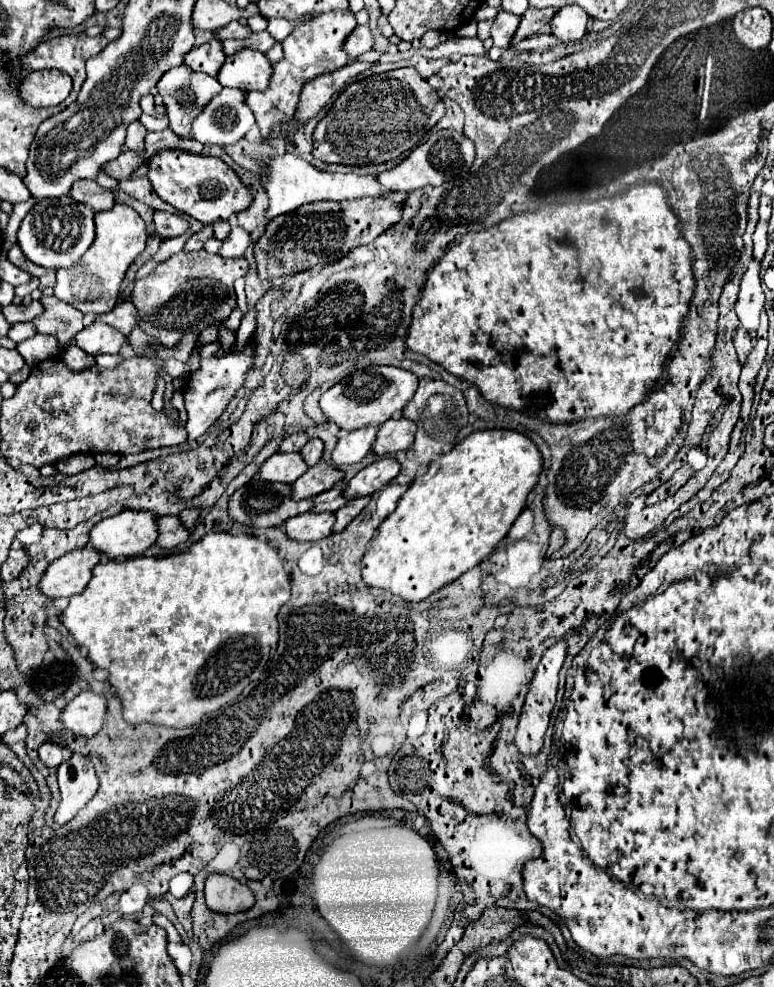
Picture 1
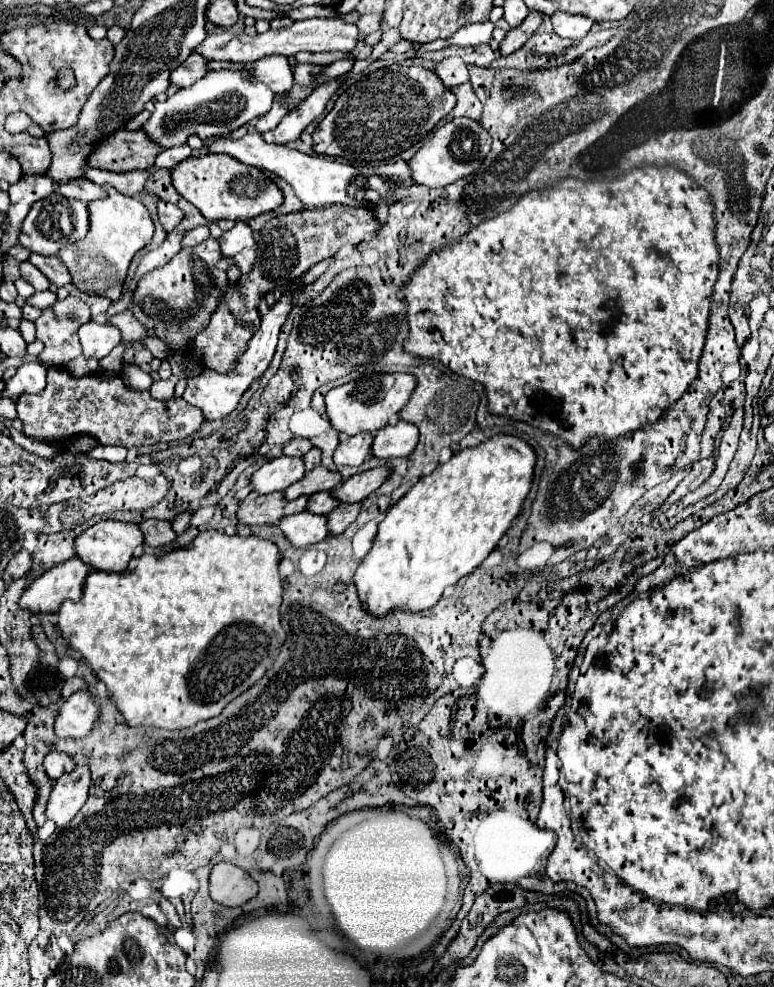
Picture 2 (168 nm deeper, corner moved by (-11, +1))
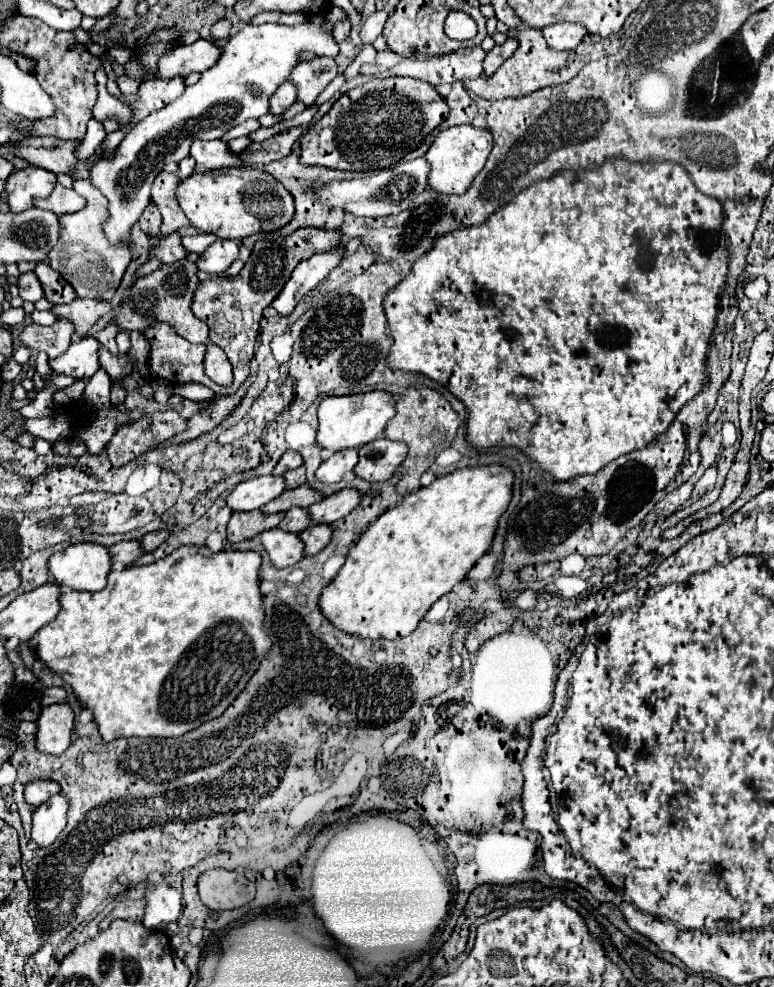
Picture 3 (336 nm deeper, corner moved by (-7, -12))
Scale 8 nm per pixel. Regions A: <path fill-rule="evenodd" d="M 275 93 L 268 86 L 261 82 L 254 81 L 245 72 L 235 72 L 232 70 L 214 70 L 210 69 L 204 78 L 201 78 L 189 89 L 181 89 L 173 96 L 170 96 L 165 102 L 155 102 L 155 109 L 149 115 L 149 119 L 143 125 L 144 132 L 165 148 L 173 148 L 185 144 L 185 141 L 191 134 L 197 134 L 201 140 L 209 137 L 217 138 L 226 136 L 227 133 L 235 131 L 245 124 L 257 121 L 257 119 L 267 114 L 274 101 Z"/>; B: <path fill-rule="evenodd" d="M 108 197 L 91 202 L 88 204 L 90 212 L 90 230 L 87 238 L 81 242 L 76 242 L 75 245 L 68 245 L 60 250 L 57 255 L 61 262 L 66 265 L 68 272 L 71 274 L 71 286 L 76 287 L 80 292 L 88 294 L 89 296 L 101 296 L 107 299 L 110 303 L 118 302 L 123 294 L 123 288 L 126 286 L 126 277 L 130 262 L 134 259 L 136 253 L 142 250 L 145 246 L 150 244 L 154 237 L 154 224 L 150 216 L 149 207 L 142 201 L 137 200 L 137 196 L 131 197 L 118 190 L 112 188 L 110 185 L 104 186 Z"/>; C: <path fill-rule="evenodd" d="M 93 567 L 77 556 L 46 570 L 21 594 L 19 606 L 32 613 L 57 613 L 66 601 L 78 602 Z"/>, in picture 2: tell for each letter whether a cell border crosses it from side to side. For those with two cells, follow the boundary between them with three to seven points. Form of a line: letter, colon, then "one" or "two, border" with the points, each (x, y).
A: one
B: one
C: one

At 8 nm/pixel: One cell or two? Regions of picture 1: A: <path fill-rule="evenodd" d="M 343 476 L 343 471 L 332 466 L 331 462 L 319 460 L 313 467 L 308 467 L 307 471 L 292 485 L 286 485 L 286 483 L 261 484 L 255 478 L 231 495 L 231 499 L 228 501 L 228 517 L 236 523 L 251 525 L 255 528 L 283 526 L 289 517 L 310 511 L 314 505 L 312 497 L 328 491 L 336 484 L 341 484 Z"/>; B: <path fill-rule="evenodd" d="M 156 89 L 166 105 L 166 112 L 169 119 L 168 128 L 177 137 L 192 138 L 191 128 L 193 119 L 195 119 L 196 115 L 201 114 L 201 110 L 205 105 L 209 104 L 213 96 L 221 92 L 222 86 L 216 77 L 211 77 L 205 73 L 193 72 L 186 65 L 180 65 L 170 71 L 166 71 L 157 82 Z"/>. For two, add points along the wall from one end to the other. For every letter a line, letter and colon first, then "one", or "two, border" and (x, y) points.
A: two, border (291, 485), (290, 494), (296, 500), (311, 498)
B: one

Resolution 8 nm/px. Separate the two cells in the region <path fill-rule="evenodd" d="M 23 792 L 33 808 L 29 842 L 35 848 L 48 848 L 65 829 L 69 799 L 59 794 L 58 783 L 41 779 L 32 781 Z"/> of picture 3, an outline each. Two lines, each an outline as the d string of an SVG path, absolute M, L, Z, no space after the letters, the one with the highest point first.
M35 780L24 788L24 800L29 803L32 808L46 803L52 795L57 795L60 792L60 785L53 781Z
M52 795L46 803L33 808L30 844L35 848L48 848L65 829L69 799L64 795Z

